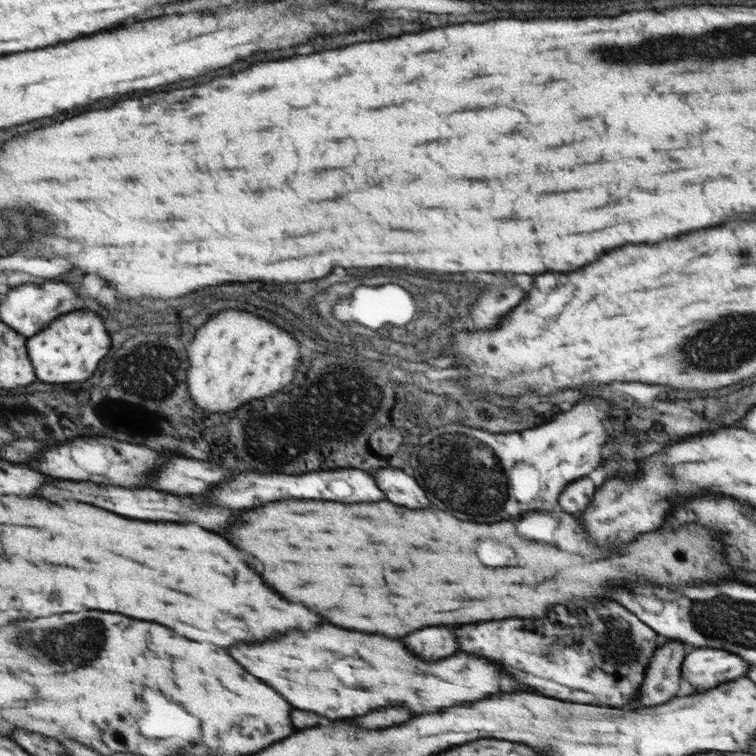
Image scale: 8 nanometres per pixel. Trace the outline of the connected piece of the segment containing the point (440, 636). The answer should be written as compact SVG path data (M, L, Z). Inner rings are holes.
M429 626L421 628L409 636L403 638L403 642L409 642L409 648L419 656L427 660L437 660L451 656L457 650L457 638L451 628L447 626ZM425 648L425 654L423 654Z

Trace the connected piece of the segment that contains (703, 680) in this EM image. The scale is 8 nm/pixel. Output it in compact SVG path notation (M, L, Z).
M697 648L685 656L685 670L681 670L681 678L693 688L713 688L745 676L747 670L749 664L738 654L715 648Z

